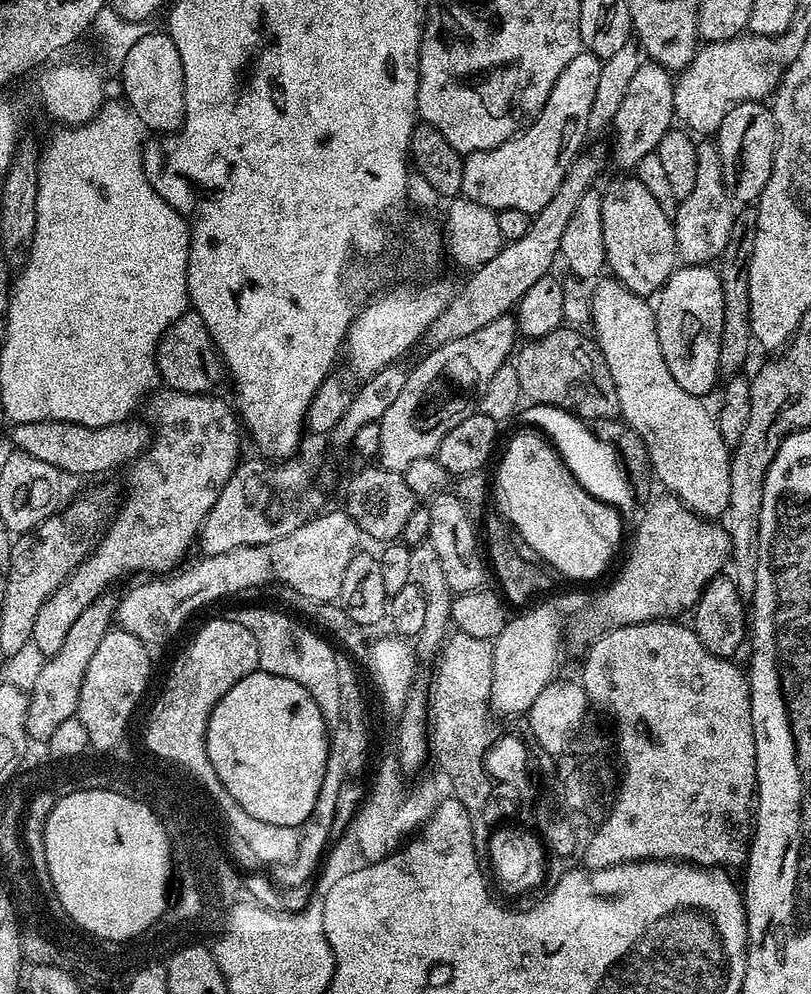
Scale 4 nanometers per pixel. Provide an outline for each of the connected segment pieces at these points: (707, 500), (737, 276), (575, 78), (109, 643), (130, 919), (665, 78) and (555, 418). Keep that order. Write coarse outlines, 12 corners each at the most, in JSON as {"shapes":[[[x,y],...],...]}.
{"shapes":[[[615,278],[591,331],[655,479],[701,518],[730,498],[713,409],[674,382],[656,309]],[[740,212],[718,260],[719,375],[753,347],[750,282],[756,212]],[[574,54],[523,131],[467,153],[461,193],[542,211],[589,135],[601,63]],[[110,630],[94,650],[76,716],[116,741],[148,672],[147,645]],[[102,789],[44,816],[45,867],[79,925],[140,932],[168,848],[143,799]],[[641,62],[610,125],[634,170],[674,124],[673,77]],[[532,404],[544,433],[594,498],[621,514],[638,497],[611,443],[565,408]]]}

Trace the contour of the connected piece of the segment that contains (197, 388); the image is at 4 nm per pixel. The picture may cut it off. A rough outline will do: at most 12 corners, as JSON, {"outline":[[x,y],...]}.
{"outline":[[202,314],[160,336],[156,371],[173,392],[205,394],[222,361]]}

